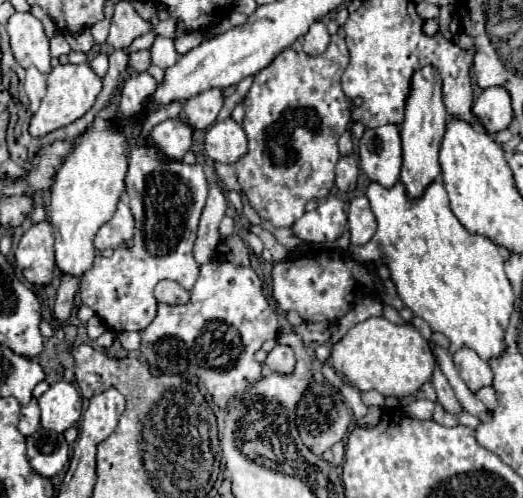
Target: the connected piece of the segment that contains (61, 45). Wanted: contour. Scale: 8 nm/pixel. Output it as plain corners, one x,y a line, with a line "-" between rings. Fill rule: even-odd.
55,34
55,36
49,40
49,44
51,44
51,56
53,56
53,58
59,58
61,54
69,54
69,52
71,52
71,48
69,48
67,40
63,38
63,34

